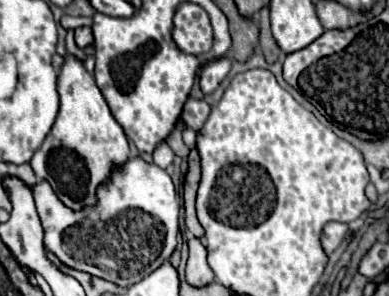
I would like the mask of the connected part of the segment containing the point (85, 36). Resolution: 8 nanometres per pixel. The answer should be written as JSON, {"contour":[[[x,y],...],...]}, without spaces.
{"contour":[[[83,26],[83,28],[77,28],[75,30],[75,42],[81,50],[85,50],[87,46],[93,46],[93,30]]]}

